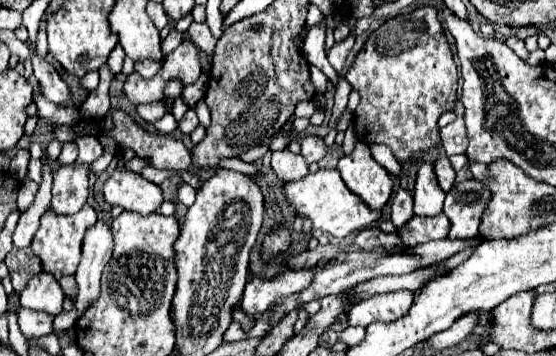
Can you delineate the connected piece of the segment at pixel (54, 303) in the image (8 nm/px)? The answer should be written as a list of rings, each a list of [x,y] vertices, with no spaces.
[[[39,272],[33,276],[25,290],[21,292],[21,306],[29,310],[43,310],[49,314],[59,314],[63,304],[63,290],[53,274]]]

